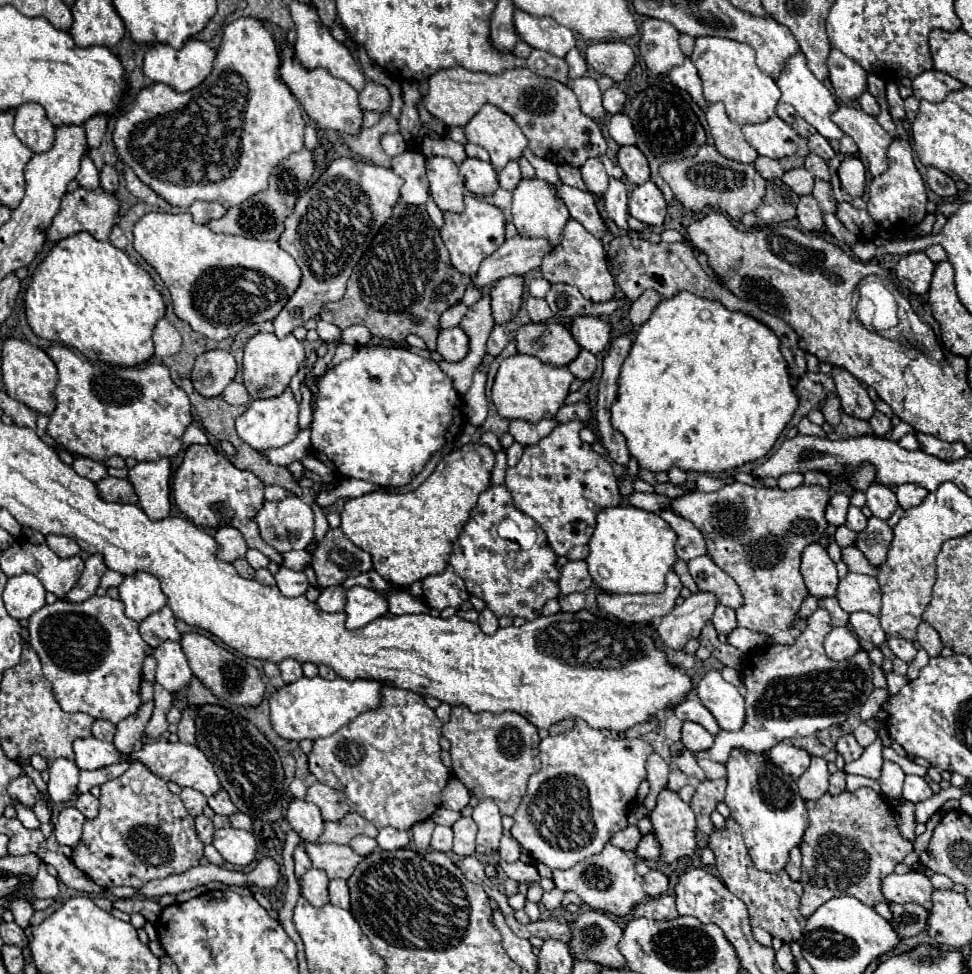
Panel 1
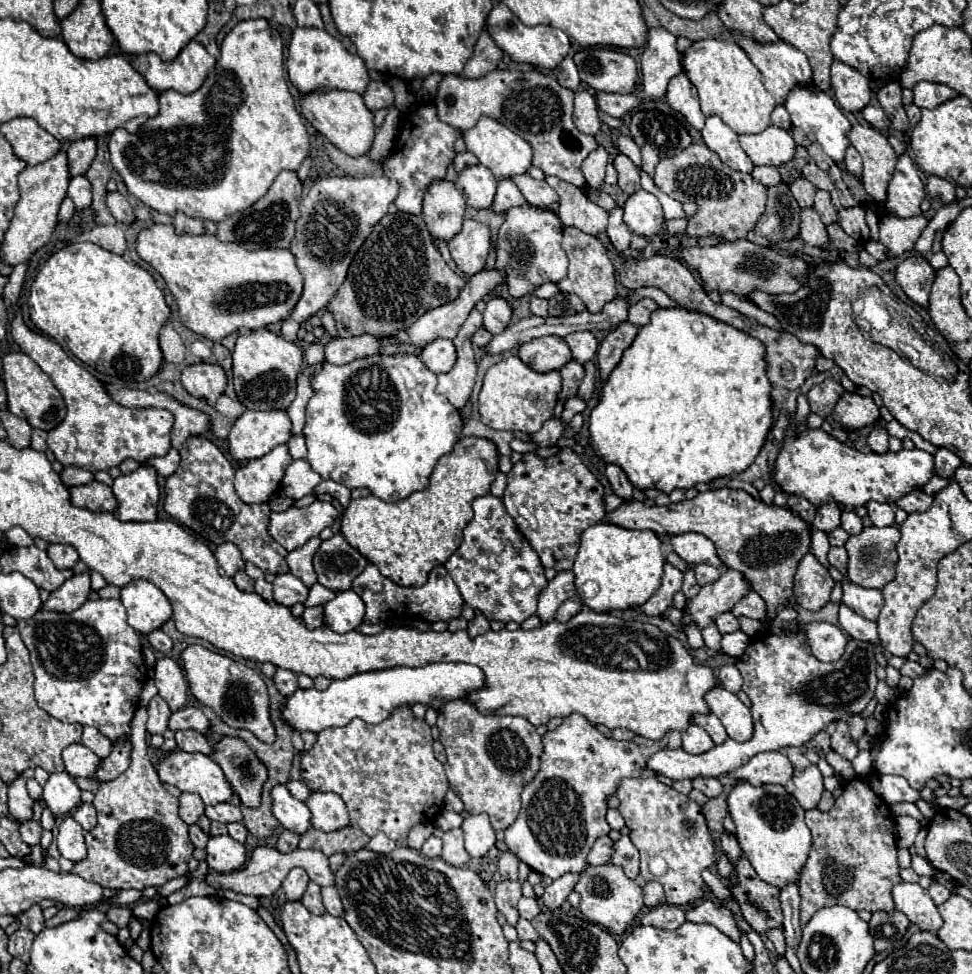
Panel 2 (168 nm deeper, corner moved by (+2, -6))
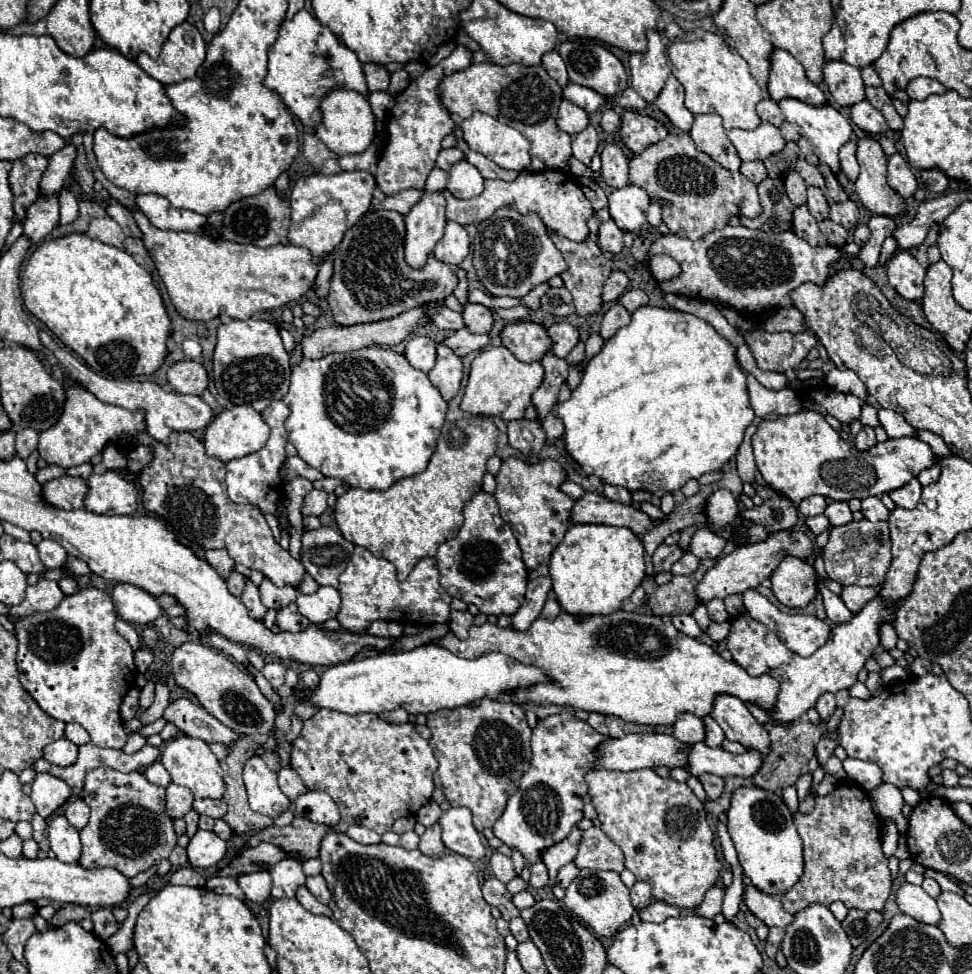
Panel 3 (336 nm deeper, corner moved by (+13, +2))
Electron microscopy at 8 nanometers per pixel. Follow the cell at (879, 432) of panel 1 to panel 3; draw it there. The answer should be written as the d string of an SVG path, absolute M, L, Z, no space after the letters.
M863 427L863 429L857 433L857 437L855 437L855 447L857 447L859 451L871 449L875 443L877 443L877 441L875 441L873 427Z

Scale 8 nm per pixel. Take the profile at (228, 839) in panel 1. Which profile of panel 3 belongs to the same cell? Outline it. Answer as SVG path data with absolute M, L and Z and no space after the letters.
M197 831L187 845L187 859L191 867L211 867L217 865L227 851L227 843L219 839L213 831Z

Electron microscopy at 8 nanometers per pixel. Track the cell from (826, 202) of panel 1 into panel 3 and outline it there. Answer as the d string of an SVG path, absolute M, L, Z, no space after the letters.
M807 187L807 207L817 221L823 221L829 217L829 205L819 187Z

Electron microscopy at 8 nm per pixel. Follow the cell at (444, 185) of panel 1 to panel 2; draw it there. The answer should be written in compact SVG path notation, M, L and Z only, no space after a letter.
M436 179L430 183L424 193L424 219L432 237L452 239L464 221L466 201L462 191L456 191L456 185L448 179Z

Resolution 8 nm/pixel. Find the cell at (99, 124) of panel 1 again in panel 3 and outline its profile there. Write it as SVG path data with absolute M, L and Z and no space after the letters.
M69 143L63 149L59 149L55 155L49 157L49 167L45 169L41 183L39 183L41 195L59 193L65 187L65 181L69 179L73 161L75 161L75 147Z

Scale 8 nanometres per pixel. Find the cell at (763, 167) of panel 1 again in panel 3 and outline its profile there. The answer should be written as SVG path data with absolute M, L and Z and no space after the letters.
M753 161L753 163L741 163L741 173L753 181L753 183L761 183L767 177L765 165L761 161Z

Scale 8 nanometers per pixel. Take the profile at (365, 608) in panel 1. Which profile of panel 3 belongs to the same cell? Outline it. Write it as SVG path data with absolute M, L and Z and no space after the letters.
M319 587L319 591L313 595L299 593L295 603L297 603L299 613L307 617L311 623L323 623L337 615L341 599L335 587Z

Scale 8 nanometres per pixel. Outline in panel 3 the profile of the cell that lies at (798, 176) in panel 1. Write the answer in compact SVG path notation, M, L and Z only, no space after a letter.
M793 171L793 173L787 175L785 189L787 189L787 195L789 195L789 199L791 199L793 205L805 205L807 203L807 199L805 199L807 185L805 185L803 177L797 171Z

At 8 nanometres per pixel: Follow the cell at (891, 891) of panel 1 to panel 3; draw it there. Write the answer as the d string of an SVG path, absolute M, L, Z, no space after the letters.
M903 883L897 891L897 905L903 913L917 919L919 923L937 925L941 919L941 913L937 909L935 899L929 897L919 885Z

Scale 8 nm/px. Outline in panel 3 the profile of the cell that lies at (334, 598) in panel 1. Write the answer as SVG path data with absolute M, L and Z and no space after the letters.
M291 603L291 605L283 607L283 609L279 609L275 623L277 623L277 627L279 627L281 631L289 631L289 633L303 631L303 629L307 629L307 627L311 625L303 615L299 615L295 603Z

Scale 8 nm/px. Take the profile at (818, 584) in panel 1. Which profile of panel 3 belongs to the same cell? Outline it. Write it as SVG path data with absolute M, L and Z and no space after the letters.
M785 557L779 567L771 573L771 591L785 607L805 609L817 595L817 573L815 569L795 557Z

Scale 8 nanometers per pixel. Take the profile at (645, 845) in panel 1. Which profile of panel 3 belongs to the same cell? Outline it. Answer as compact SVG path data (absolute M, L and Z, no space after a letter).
M589 827L583 831L579 853L575 857L575 863L579 869L603 869L603 871L617 871L621 873L623 867L623 851L599 827Z

